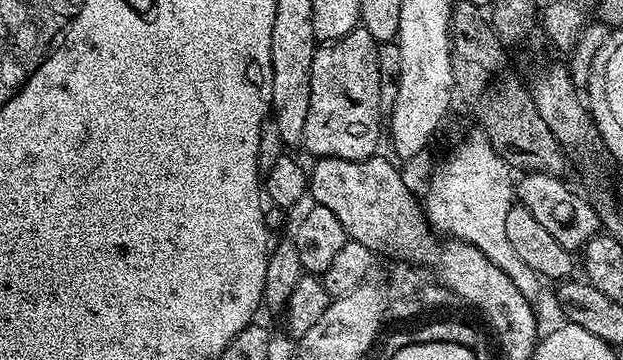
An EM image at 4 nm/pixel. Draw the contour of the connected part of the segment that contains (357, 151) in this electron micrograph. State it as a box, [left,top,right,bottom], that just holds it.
[302,28,384,160]

